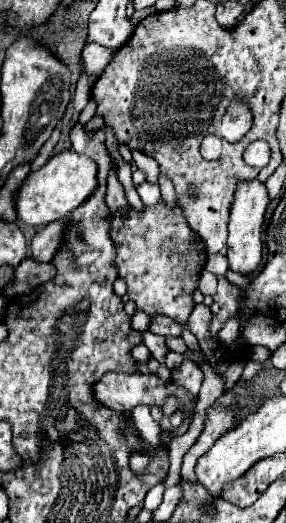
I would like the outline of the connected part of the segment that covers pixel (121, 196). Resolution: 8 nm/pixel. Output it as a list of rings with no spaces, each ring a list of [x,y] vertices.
[[[113,170],[111,174],[109,174],[109,180],[107,180],[107,206],[109,206],[109,210],[123,210],[125,206],[127,206],[127,198],[125,198],[125,190],[123,190],[123,186],[121,186],[121,182],[119,182],[119,178],[117,178],[117,172]]]

